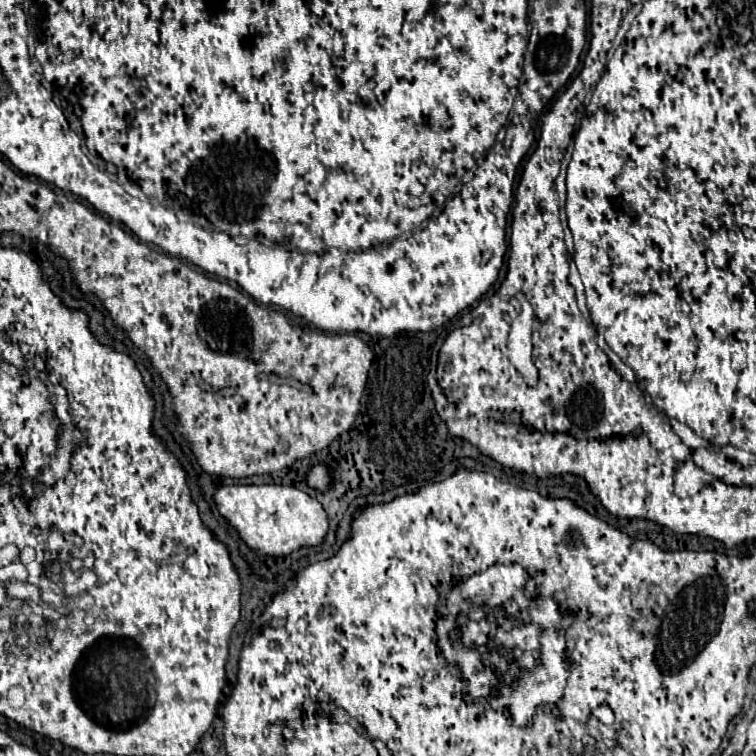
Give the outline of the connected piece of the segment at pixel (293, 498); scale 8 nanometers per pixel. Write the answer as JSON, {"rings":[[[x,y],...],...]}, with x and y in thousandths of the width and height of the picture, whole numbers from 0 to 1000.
{"rings":[[[295,642],[282,652],[282,663],[284,663],[290,681],[300,689],[300,694],[306,694],[313,702],[316,713],[343,734],[377,737],[398,724],[417,724],[422,718],[427,718],[427,713],[435,705],[435,684],[430,679],[427,668],[419,660],[409,657],[403,649],[390,647],[390,644],[380,644],[380,642]]]}

